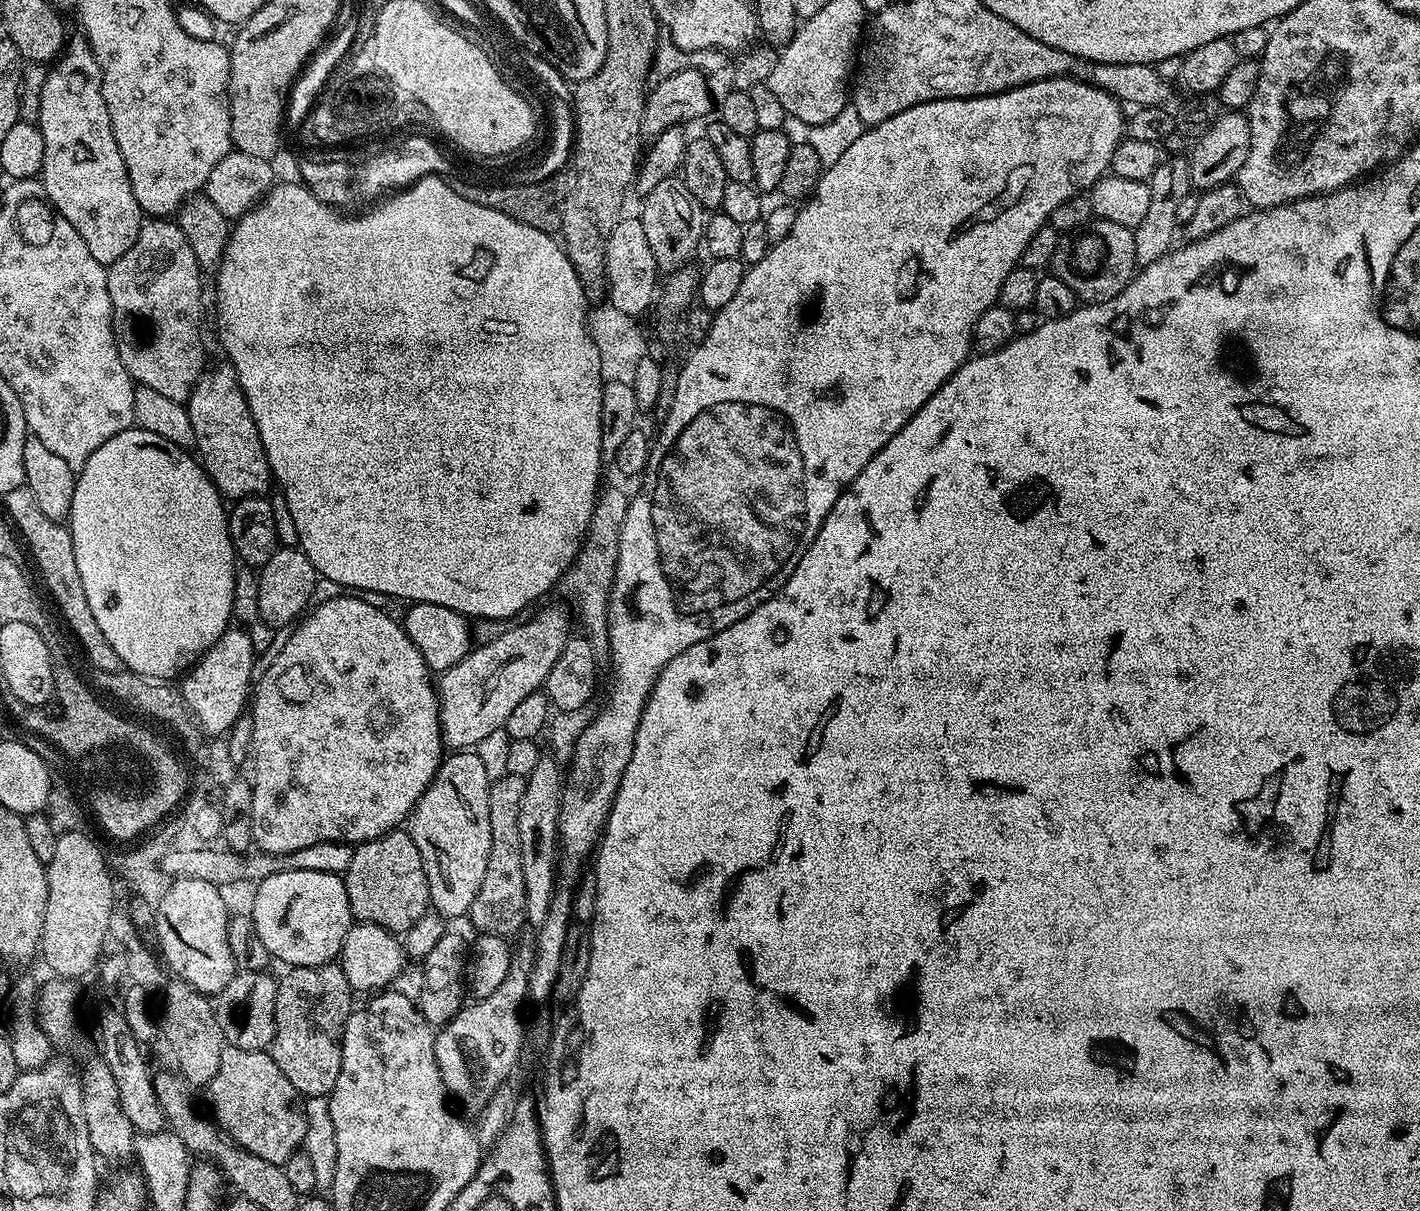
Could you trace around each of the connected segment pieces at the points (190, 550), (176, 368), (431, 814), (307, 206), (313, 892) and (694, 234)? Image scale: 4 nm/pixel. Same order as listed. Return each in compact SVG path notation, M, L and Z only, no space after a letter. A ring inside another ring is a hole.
M135 426L122 430L118 434L114 434L114 438L102 442L102 446L98 446L98 450L94 450L94 454L90 454L86 466L79 469L76 477L76 489L74 490L74 502L72 503L72 515L70 517L70 531L72 541L74 542L74 562L78 562L78 574L82 577L82 590L86 590L86 598L90 601L90 611L94 614L96 621L98 621L98 627L101 628L102 634L106 634L106 639L110 642L110 646L114 646L121 665L123 665L127 671L137 672L143 676L172 680L176 678L176 675L179 677L181 673L191 668L208 649L212 648L218 642L220 635L228 631L230 621L233 619L233 601L236 599L235 588L238 585L238 579L236 579L238 557L232 548L232 539L228 533L228 512L226 511L226 504L224 508L223 503L225 504L225 501L222 499L218 489L214 486L212 479L209 478L208 473L205 472L204 465L200 463L199 459L197 459L191 451L174 446L174 442L166 442L166 438L158 438L158 434L150 434L150 430L142 430Z
M168 218L145 219L138 230L138 238L134 238L134 246L130 246L130 250L126 250L126 254L122 254L122 258L118 258L118 262L114 262L108 268L108 293L112 307L112 328L116 332L116 349L120 355L122 366L126 366L126 370L132 375L133 381L139 387L158 390L158 394L162 394L179 404L184 404L187 401L188 395L192 392L192 387L196 385L200 373L206 367L204 340L200 337L200 299L204 296L203 290L200 289L200 275L202 275L200 263L198 258L194 258L194 250L190 250L190 242L186 242L186 234L182 234L179 224Z
M453 751L441 760L436 777L429 782L428 789L420 795L406 821L406 830L414 838L414 846L418 846L418 854L422 854L422 866L428 879L428 898L431 907L445 918L467 917L474 902L474 894L478 894L478 886L482 886L482 878L486 878L486 862L490 859L489 787L490 781L478 752Z
M433 174L433 175L431 175L431 176L424 176L424 177L423 177L423 178L422 178L422 179L420 179L420 180L418 180L418 181L416 181L416 183L415 183L415 184L409 184L409 185L408 185L408 187L406 187L406 188L401 188L401 189L399 189L399 190L396 190L396 191L393 191L393 192L392 192L392 193L391 193L391 195L389 195L389 196L388 196L388 197L387 197L387 198L384 198L384 199L381 199L381 200L380 200L380 201L379 201L379 202L377 202L377 203L375 203L375 204L373 204L373 205L371 205L371 207L369 207L369 208L368 208L368 209L367 209L367 210L364 210L364 211L361 211L361 212L360 212L360 213L359 213L359 214L345 214L345 213L344 213L344 212L343 212L343 211L341 211L341 209L339 209L339 208L331 208L331 206L329 206L329 204L323 204L323 203L322 203L322 201L321 201L321 200L320 200L320 199L319 199L319 198L318 198L318 197L317 197L317 196L316 196L316 195L315 195L315 194L314 194L314 193L313 193L313 192L312 192L312 189L311 189L311 187L308 187L308 186L305 186L305 188L303 188L303 186L302 186L302 185L300 185L300 184L280 184L280 182L276 182L276 183L273 183L273 185L272 185L272 187L271 187L271 188L269 188L269 189L268 189L268 191L267 191L267 192L265 192L265 193L264 193L264 195L263 195L263 197L262 197L262 199L261 199L261 200L260 200L260 201L259 201L259 203L257 203L257 204L256 204L256 205L255 205L255 206L253 206L253 207L251 207L251 208L249 208L249 209L248 209L248 211L247 211L247 212L245 212L245 213L244 213L244 215L243 215L243 216L241 216L241 217L239 217L239 219L237 219L237 220L236 220L236 221L235 221L235 223L233 223L233 224L232 224L232 225L231 225L231 228L230 228L230 235L229 235L229 238L228 238L228 242L227 242L227 244L225 244L225 245L224 245L224 255L223 255L223 257L222 257L222 259L221 259L221 261L220 261L220 263L219 263L219 265L218 265L218 267L217 267L217 268L216 268L216 269L215 269L215 272L214 272L214 275L216 275L216 328L217 328L217 330L218 330L218 331L220 331L220 344L221 344L221 346L222 346L222 347L224 347L224 352L225 352L225 354L226 354L226 355L228 355L228 356L225 356L225 357L226 357L226 360L227 360L227 363L229 363L229 364L231 364L231 365L232 365L232 368L233 368L233 369L234 369L234 370L235 370L235 372L236 372L236 374L237 374L237 376L238 376L238 382L239 382L239 383L240 383L240 385L241 385L241 386L242 386L242 390L243 390L243 391L244 391L244 397L245 397L245 398L246 398L246 402L247 402L247 403L248 403L248 405L249 405L249 406L250 406L250 414L251 414L251 415L252 415L252 417L253 417L253 418L254 418L254 422L255 422L255 423L256 423L256 425L257 425L257 426L258 426L258 434L259 434L259 435L260 435L260 441L261 441L261 442L262 442L262 446L263 446L263 447L264 447L264 449L265 449L265 450L266 450L266 458L267 458L267 459L268 459L268 461L269 461L269 462L270 462L270 466L271 466L271 467L272 467L272 474L273 474L273 477L274 477L274 480L275 480L275 483L276 483L276 484L277 484L277 485L278 485L278 490L279 490L279 492L281 492L281 493L282 493L282 494L286 494L286 506L290 506L290 515L291 515L291 516L293 516L293 517L294 517L294 527L295 527L295 528L296 528L296 529L297 529L297 530L298 530L298 538L299 538L299 539L300 539L300 543L299 543L299 545L298 545L298 547L299 547L299 549L300 549L300 551L302 551L302 552L304 552L304 553L305 553L305 554L306 554L306 558L310 558L310 562L311 562L311 563L312 563L312 565L313 565L313 566L314 566L314 570L315 570L315 571L316 571L316 572L317 572L317 574L319 574L319 575L320 575L320 576L321 576L321 577L323 577L323 579L324 579L324 576L325 576L325 578L326 578L326 579L328 579L328 580L333 580L333 582L334 582L334 583L336 583L336 584L341 584L341 586L342 586L342 587L344 587L344 588L341 588L341 589L344 589L344 590L360 590L360 589L356 589L356 588L365 588L365 590L366 590L366 591L368 591L368 592L381 592L381 594L382 594L382 595L384 595L384 596L397 596L397 598L398 598L398 599L400 599L400 600L404 600L404 601L403 601L403 602L415 602L415 603L417 603L417 604L421 604L421 603L422 603L422 602L434 602L434 606L446 606L446 607L447 607L447 608L449 608L449 609L450 609L450 610L454 610L454 611L455 611L455 612L460 612L460 613L461 613L461 614L462 614L462 615L464 615L464 616L467 616L467 617L469 617L469 618L475 618L475 619L484 619L484 620L486 620L486 619L494 619L494 620L512 620L512 619L513 619L513 618L516 618L516 617L519 617L519 616L516 616L516 615L518 615L518 614L519 614L519 612L520 612L520 611L522 611L522 610L523 610L523 608L524 608L524 607L526 607L526 606L527 606L527 604L532 604L532 603L534 603L534 602L535 602L535 600L540 600L540 599L542 599L542 598L543 598L543 596L544 596L544 595L546 595L546 594L547 594L547 592L548 592L548 591L550 591L550 590L551 590L551 588L552 588L552 587L554 587L554 588L556 588L556 587L557 587L557 585L559 585L559 584L560 584L560 583L561 583L561 580L562 580L562 579L564 579L564 575L565 575L565 572L566 572L566 571L567 571L567 570L568 570L568 569L569 569L569 568L570 568L570 567L571 567L571 565L572 565L572 564L573 564L573 563L574 563L574 562L575 562L575 560L576 560L576 555L578 555L578 553L579 553L579 552L580 552L580 548L581 548L581 544L583 544L583 542L584 542L584 540L585 540L585 536L586 536L586 535L587 535L587 534L588 534L588 528L589 528L589 527L590 527L590 526L591 526L591 518L592 518L592 512L593 512L593 511L594 511L594 510L595 510L595 508L596 508L596 497L597 497L597 495L598 495L598 493L599 493L599 492L600 492L600 491L601 491L601 488L602 488L602 483L601 483L601 484L600 484L600 468L602 468L602 461L601 461L601 459L600 459L600 451L601 451L601 450L602 450L602 443L601 443L601 417L602 417L602 394L603 394L603 386L604 386L604 383L605 383L605 381L604 381L604 380L603 380L603 379L599 379L599 380L596 380L596 369L598 369L598 346L597 346L597 345L596 345L596 342L595 342L595 339L594 339L594 336L593 336L593 333L592 333L592 332L591 332L591 331L590 331L590 322L589 322L589 326L588 326L588 304L589 304L589 305L590 305L590 297L589 297L589 295L588 295L588 293L587 293L587 292L585 292L585 291L584 291L584 283L583 283L583 282L581 282L581 281L580 281L580 279L579 279L579 278L578 278L578 274L577 274L577 273L576 273L576 271L575 271L575 270L574 270L574 266L573 266L573 265L572 265L572 263L571 263L571 262L570 262L570 258L569 258L569 257L568 257L568 255L567 255L567 254L566 254L566 253L565 253L565 252L564 252L564 245L563 245L563 243L561 243L561 241L560 241L560 240L559 240L559 239L557 239L557 240L555 240L555 241L554 241L554 242L548 242L548 243L547 243L547 242L546 242L546 238L538 238L538 233L536 233L536 232L531 232L531 231L530 231L530 230L521 230L521 229L520 229L520 225L519 225L519 224L518 224L518 223L516 223L516 222L514 222L514 220L513 220L513 219L505 219L505 215L504 215L504 214L502 214L502 213L501 213L501 212L499 212L499 211L498 211L498 210L494 210L494 209L493 209L493 208L487 208L487 207L486 207L486 206L482 206L482 205L481 205L481 204L479 204L479 203L478 203L478 202L470 202L470 201L469 201L469 200L467 200L467 199L466 199L466 198L462 198L462 194L458 194L458 193L457 193L457 192L456 192L456 190L455 190L455 187L453 187L453 185L452 185L452 184L451 184L451 183L450 183L450 184L449 184L449 185L448 185L448 184L447 184L447 182L446 182L446 181L444 181L444 180L439 180L439 179L440 179L440 178L441 178L441 177L440 177L440 176L439 176L439 175L436 175L436 174Z
M290 870L270 874L270 878L255 885L256 893L252 896L250 915L262 946L266 946L273 961L281 960L284 966L318 967L331 964L342 950L342 942L354 923L350 902L346 898L346 886L340 876L322 874L318 870Z
M671 176L658 182L652 191L645 193L642 213L638 219L642 222L650 250L654 253L657 269L665 274L679 271L683 264L699 247L703 237L704 210L681 180Z

